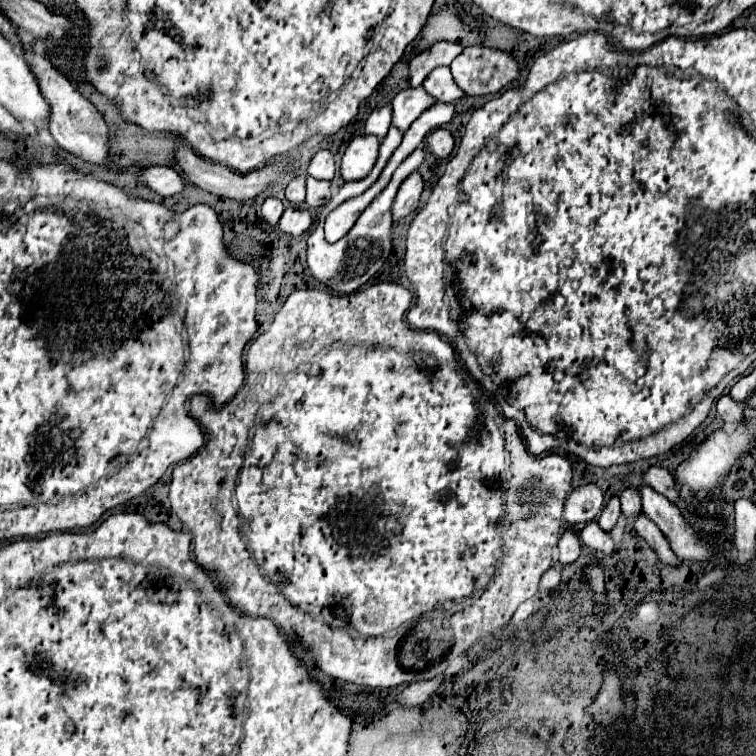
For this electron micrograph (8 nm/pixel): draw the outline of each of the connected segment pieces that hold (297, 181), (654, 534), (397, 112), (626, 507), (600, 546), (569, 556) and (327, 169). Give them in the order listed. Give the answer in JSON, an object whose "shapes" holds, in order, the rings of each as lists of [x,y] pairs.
{"shapes":[[[[294,177],[286,187],[286,199],[292,205],[302,205],[306,197],[306,177]]],[[[640,515],[640,517],[634,521],[634,527],[636,527],[638,535],[656,551],[658,561],[660,561],[662,565],[668,565],[668,567],[680,567],[680,565],[682,565],[682,559],[678,559],[678,557],[672,553],[668,541],[666,541],[664,535],[660,533],[660,529],[658,529],[646,515]]],[[[408,87],[400,91],[392,101],[392,111],[394,111],[392,125],[396,125],[400,131],[408,131],[408,127],[434,103],[436,99],[424,93],[422,87],[416,87],[416,89]]],[[[626,489],[622,495],[620,495],[620,501],[622,501],[622,513],[630,519],[636,519],[640,513],[642,513],[642,501],[640,501],[640,495],[634,491],[634,489]]],[[[590,521],[580,531],[580,539],[594,553],[602,553],[602,555],[612,555],[614,553],[614,541],[612,541],[612,537],[606,531],[602,531],[596,525],[596,521]]],[[[564,531],[560,543],[558,543],[558,561],[562,565],[570,565],[574,563],[578,557],[580,557],[580,541],[578,541],[578,535],[574,531]]],[[[328,149],[318,151],[318,153],[312,157],[312,161],[310,161],[308,169],[306,169],[306,173],[308,173],[310,177],[314,177],[314,179],[324,179],[324,181],[332,181],[334,171],[336,171],[334,155],[332,155]]]]}

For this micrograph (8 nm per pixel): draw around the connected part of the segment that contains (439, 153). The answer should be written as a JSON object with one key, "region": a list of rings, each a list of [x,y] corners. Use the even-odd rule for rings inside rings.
{"region":[[[436,129],[426,137],[426,141],[428,141],[428,151],[440,159],[446,159],[454,149],[454,139],[446,129]]]}

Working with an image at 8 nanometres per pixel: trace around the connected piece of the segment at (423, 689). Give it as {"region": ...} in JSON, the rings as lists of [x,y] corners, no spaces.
{"region":[[[436,677],[436,679],[430,679],[430,681],[422,681],[422,683],[410,683],[402,693],[398,693],[396,701],[402,707],[422,705],[438,689],[440,683],[442,683],[442,677]]]}

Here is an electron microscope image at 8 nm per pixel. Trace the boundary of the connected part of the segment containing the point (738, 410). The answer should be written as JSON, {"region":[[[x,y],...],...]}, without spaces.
{"region":[[[722,395],[716,403],[716,409],[718,409],[718,415],[726,421],[726,423],[732,423],[732,425],[740,425],[740,421],[744,421],[744,409],[740,403],[736,403],[730,395]]]}

